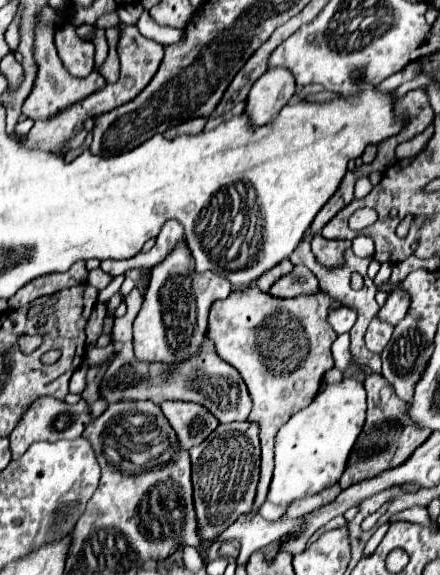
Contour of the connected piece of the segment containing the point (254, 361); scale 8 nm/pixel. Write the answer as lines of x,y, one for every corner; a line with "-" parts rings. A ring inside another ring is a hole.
252,286
230,292
228,298
216,300
210,308
208,338
214,340
218,356
232,364
244,378
254,402
248,420
260,424
262,474
254,510
266,500
272,480
276,432
292,414
314,400
326,370
334,368
330,346
338,334
326,322
328,308
334,304
336,300
324,292
298,298
276,298

